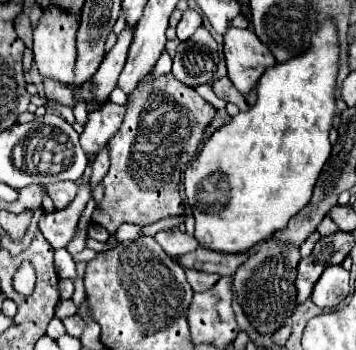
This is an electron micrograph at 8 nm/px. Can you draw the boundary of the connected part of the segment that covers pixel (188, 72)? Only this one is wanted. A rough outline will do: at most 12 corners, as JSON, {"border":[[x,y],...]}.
{"border":[[205,27],[177,45],[173,75],[187,87],[213,81],[217,43]]}

